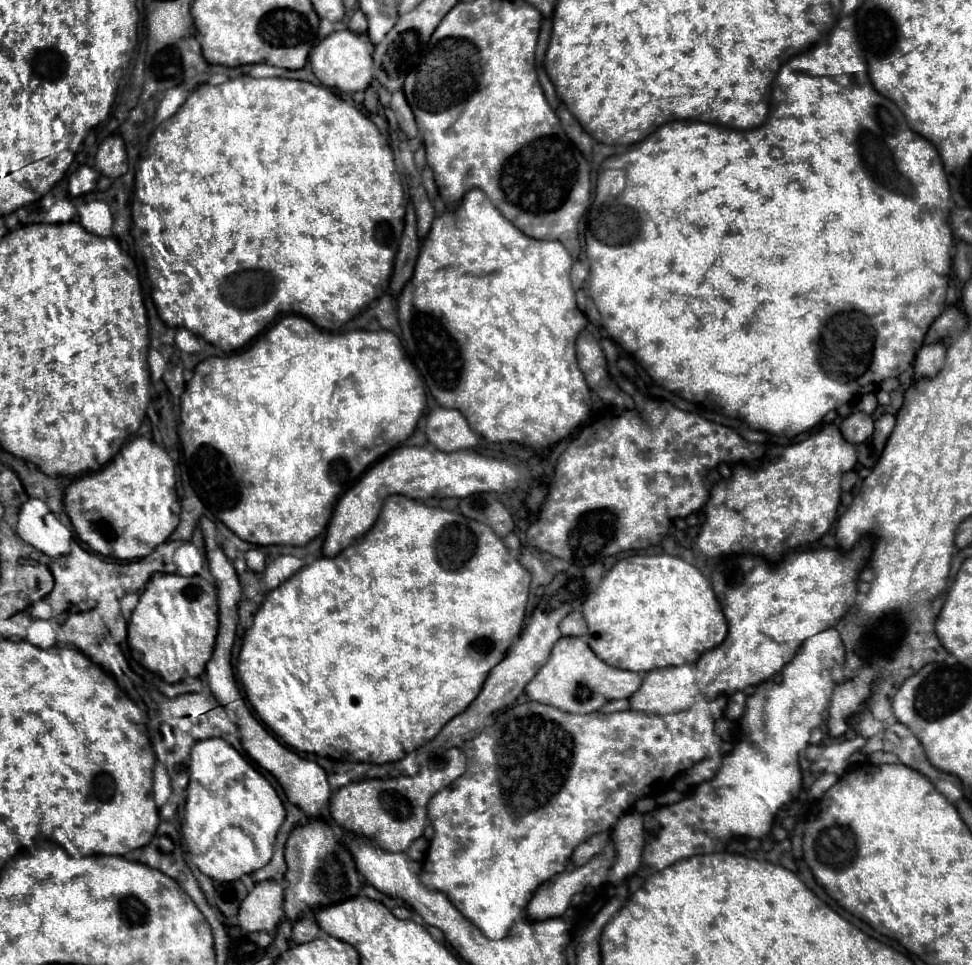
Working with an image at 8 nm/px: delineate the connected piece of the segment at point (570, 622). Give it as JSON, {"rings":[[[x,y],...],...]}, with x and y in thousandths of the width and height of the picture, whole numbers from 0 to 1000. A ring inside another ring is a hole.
{"rings":[[[586,633],[576,644],[576,656],[580,660],[599,660],[599,658],[605,658],[605,648],[603,648],[599,635],[597,633]]]}

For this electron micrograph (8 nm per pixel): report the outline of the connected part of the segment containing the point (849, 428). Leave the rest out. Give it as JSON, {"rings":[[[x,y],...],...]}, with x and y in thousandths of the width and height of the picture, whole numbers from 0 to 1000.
{"rings":[[[877,428],[877,430],[868,432],[864,447],[870,451],[870,455],[874,459],[887,459],[899,447],[899,432],[891,430],[891,428]]]}

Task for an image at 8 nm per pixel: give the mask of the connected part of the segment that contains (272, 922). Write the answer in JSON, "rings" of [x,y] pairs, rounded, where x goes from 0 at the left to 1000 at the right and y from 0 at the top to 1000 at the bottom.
{"rings":[[[267,913],[247,938],[245,961],[251,967],[282,967],[292,952],[292,921],[284,913]]]}

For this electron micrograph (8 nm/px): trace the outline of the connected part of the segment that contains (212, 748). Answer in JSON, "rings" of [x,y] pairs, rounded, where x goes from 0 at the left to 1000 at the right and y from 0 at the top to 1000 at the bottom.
{"rings":[[[208,766],[195,778],[194,811],[186,857],[194,892],[220,913],[245,913],[280,890],[292,834],[277,809],[237,770]]]}

